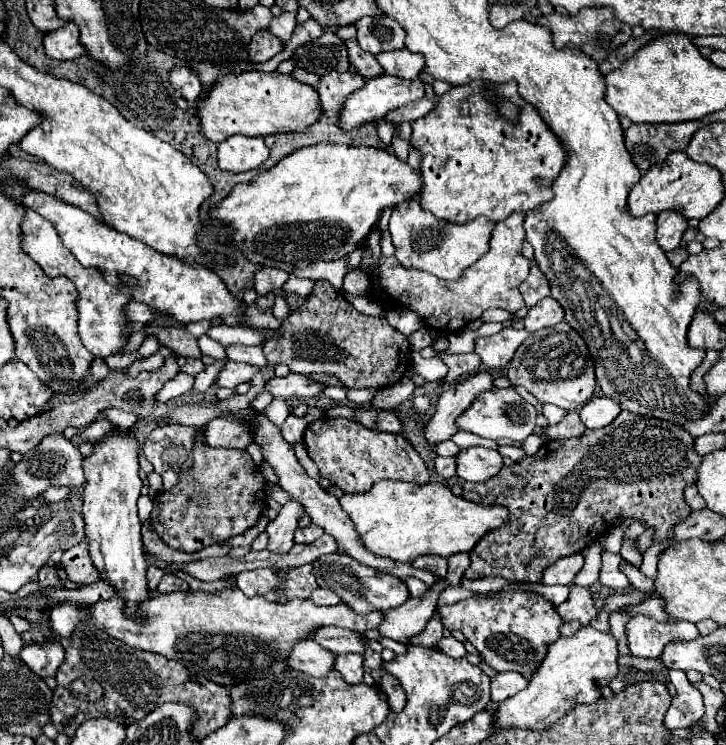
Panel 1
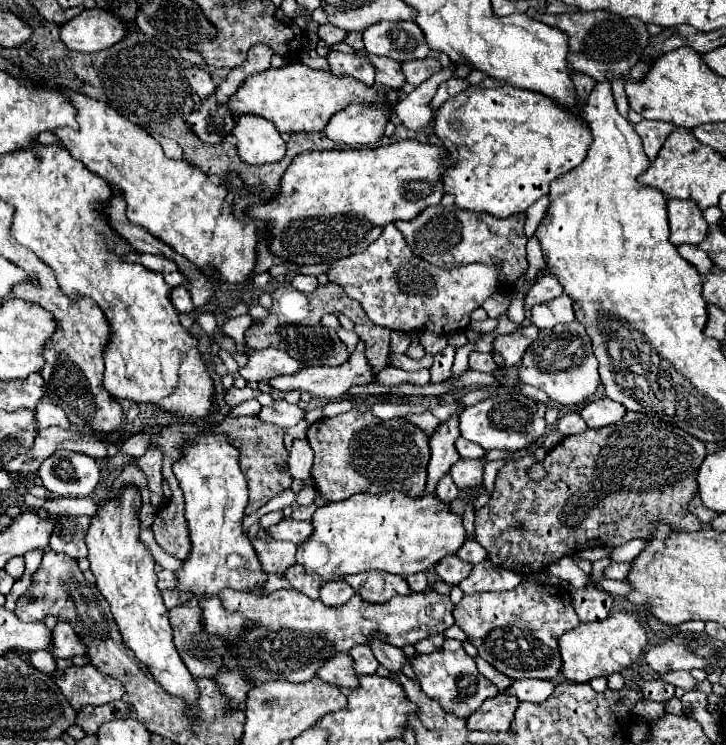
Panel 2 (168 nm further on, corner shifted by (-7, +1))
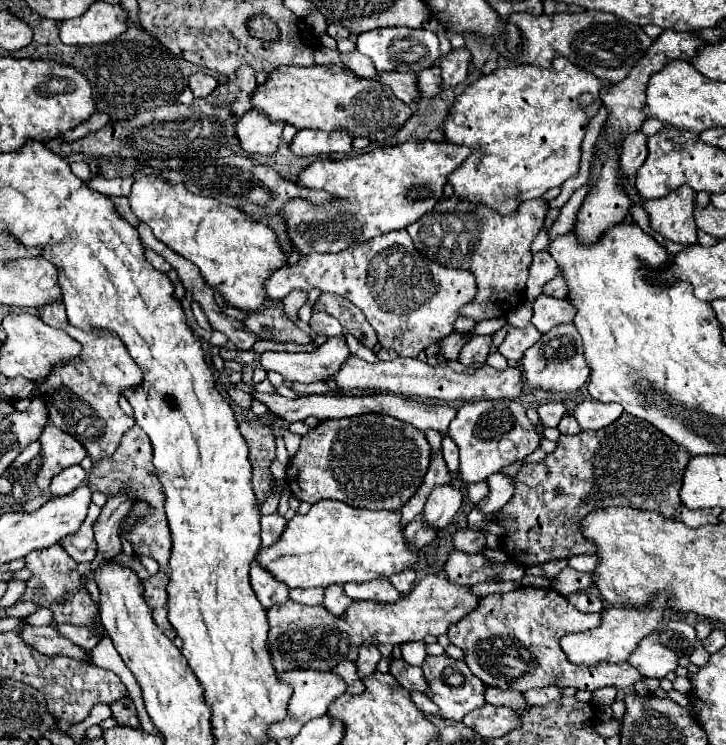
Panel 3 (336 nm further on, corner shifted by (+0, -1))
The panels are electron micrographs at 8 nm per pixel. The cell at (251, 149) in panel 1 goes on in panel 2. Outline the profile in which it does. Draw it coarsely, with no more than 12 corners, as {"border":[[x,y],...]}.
{"border":[[238,116],[232,134],[248,166],[278,162],[286,142],[260,116]]}

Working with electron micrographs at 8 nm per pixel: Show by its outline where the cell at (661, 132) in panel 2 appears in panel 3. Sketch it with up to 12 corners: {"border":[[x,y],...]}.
{"border":[[629,134],[621,172],[629,184],[647,158],[647,136]]}

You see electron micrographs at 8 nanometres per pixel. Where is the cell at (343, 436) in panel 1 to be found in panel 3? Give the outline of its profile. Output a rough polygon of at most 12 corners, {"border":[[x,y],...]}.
{"border":[[393,416],[325,420],[287,466],[295,498],[399,510],[431,462]]}

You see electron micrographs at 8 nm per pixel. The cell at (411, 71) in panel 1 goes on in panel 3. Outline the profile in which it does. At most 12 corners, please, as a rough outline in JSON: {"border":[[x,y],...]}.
{"border":[[439,66],[417,74],[423,96],[437,96],[441,92]]}

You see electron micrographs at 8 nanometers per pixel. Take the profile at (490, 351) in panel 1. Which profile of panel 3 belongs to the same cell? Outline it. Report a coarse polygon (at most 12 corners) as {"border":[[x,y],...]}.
{"border":[[531,324],[507,332],[499,352],[509,362],[521,362],[541,332]]}

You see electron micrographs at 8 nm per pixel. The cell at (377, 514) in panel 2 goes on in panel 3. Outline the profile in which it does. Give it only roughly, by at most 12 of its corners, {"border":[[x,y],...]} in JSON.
{"border":[[319,500],[255,560],[287,588],[419,562],[399,512]]}

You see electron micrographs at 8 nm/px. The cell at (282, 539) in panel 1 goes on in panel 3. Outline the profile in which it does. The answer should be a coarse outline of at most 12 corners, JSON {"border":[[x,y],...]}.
{"border":[[251,566],[251,586],[265,610],[289,600],[289,588]]}

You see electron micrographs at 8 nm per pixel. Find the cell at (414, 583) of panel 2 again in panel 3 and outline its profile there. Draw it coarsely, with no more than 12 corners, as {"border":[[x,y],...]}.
{"border":[[413,568],[395,572],[389,580],[401,594],[411,592]]}

